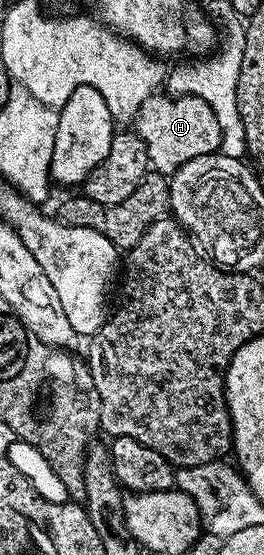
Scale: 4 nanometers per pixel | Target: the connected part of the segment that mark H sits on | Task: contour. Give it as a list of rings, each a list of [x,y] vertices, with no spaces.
[[[155,93],[144,101],[138,111],[136,130],[148,149],[151,168],[169,177],[188,161],[215,154],[222,146],[222,127],[217,123],[217,114],[200,96],[182,93],[179,99],[169,99],[162,94]]]

